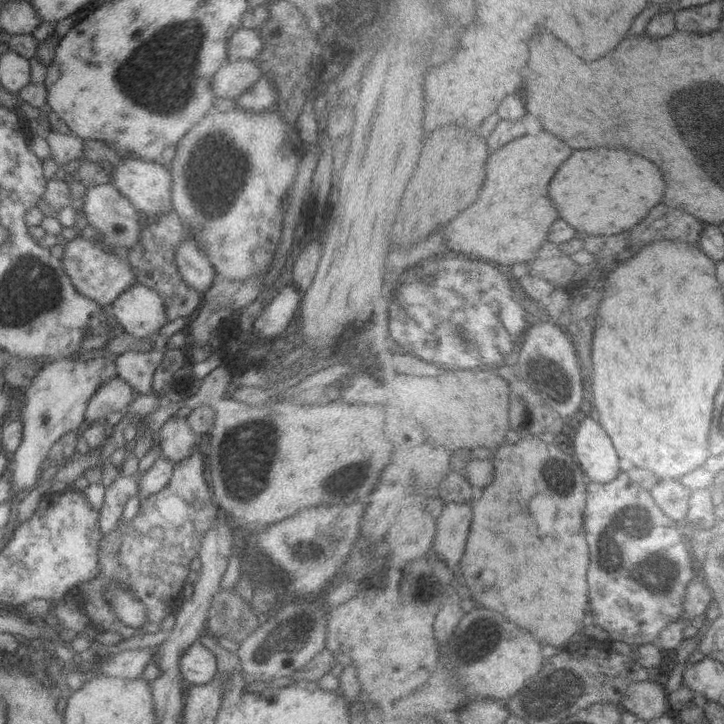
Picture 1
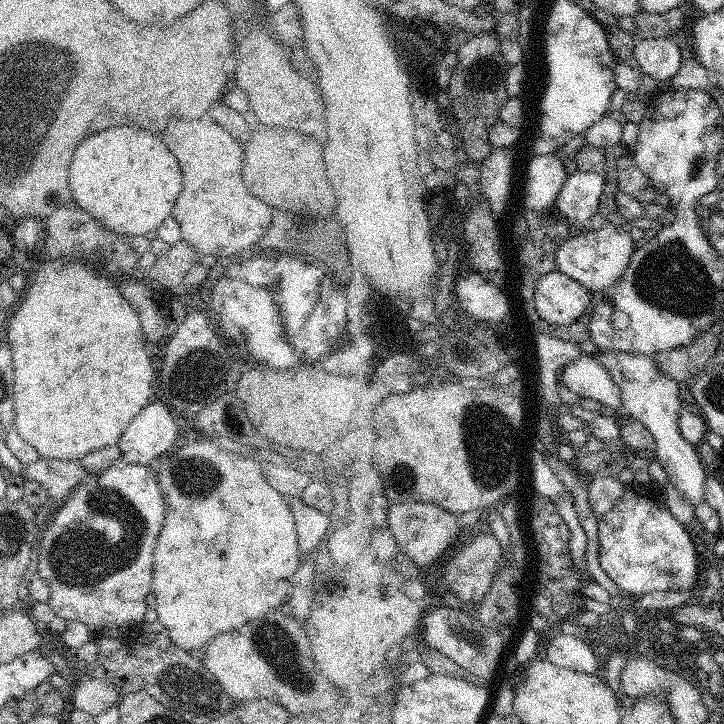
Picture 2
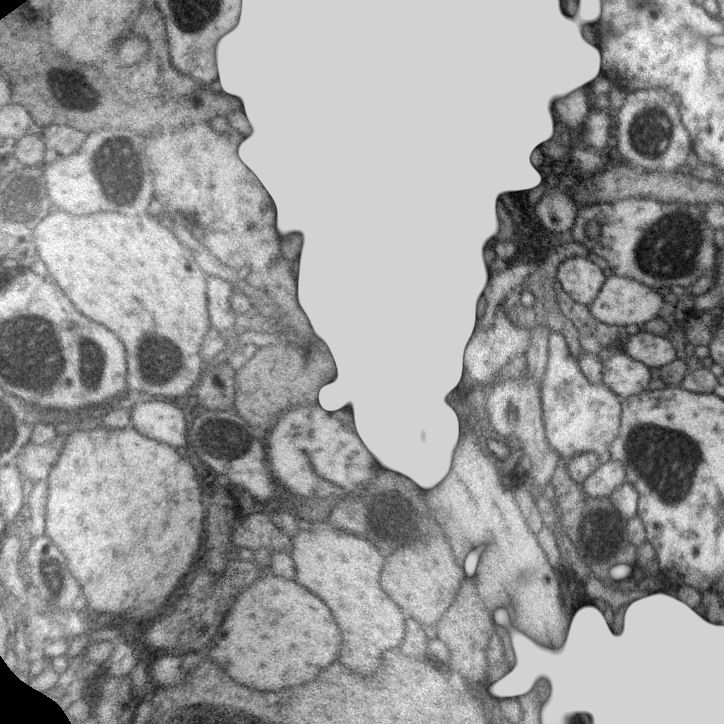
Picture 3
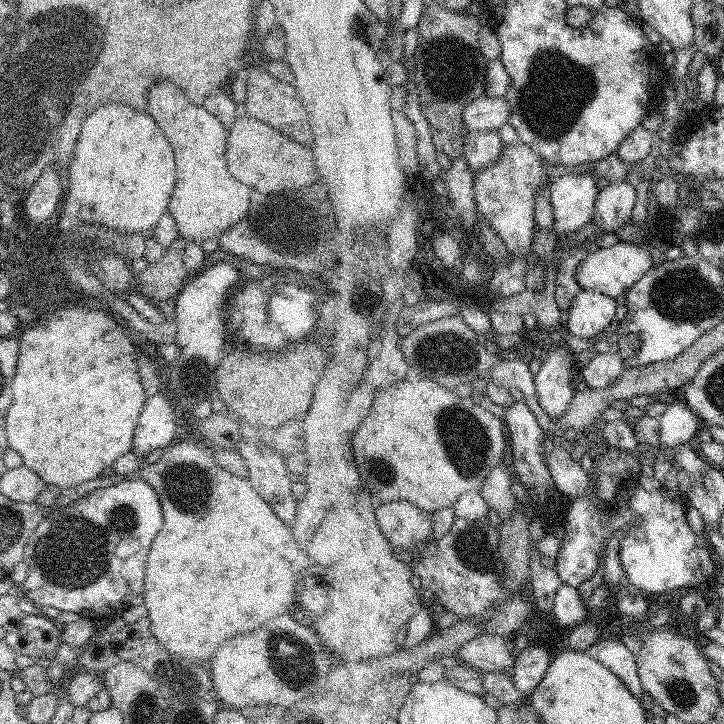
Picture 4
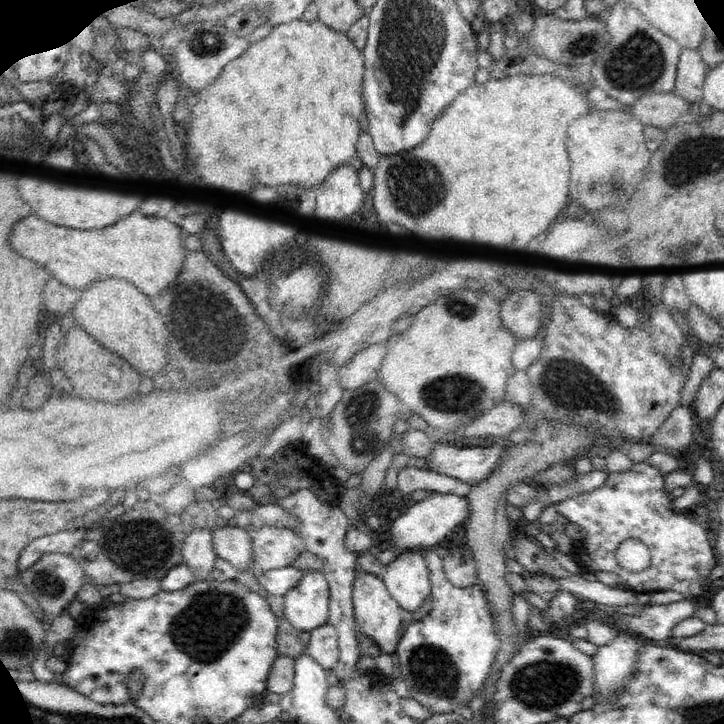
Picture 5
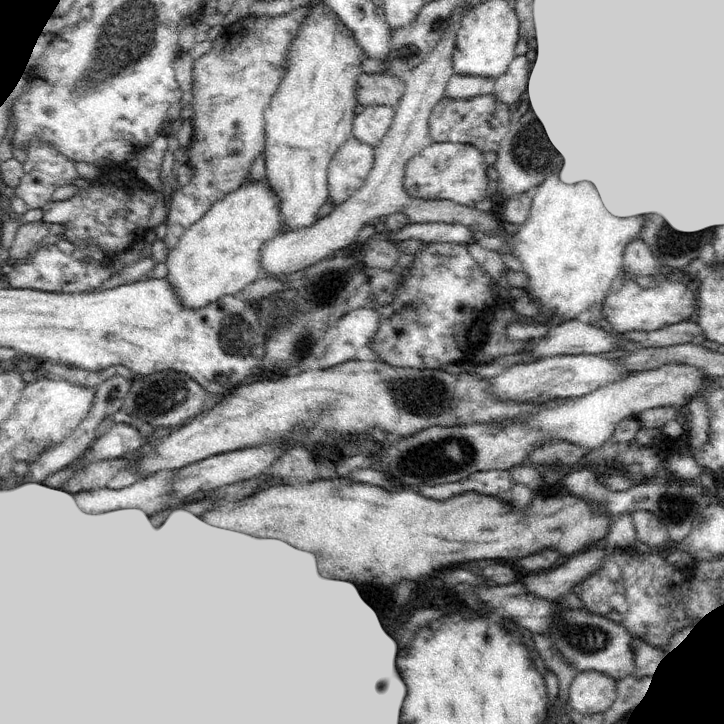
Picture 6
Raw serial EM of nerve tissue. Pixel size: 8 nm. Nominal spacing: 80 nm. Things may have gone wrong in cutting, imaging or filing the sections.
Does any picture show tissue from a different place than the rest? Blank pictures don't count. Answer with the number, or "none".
6

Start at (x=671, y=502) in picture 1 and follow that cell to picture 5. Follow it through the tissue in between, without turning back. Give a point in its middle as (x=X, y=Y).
(x=336, y=9)

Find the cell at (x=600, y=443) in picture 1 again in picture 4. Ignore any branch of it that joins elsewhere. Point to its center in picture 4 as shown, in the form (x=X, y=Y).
(x=155, y=426)

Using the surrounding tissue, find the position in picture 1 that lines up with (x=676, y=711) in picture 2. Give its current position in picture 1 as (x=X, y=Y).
(x=11, y=720)

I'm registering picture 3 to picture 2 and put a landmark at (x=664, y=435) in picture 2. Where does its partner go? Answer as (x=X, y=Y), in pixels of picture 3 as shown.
(x=574, y=128)

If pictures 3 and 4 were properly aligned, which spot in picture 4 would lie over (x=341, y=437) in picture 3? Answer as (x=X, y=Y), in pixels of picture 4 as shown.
(x=298, y=315)

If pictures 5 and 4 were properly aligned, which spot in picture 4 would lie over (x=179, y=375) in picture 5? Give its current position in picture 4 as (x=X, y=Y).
(x=315, y=185)

